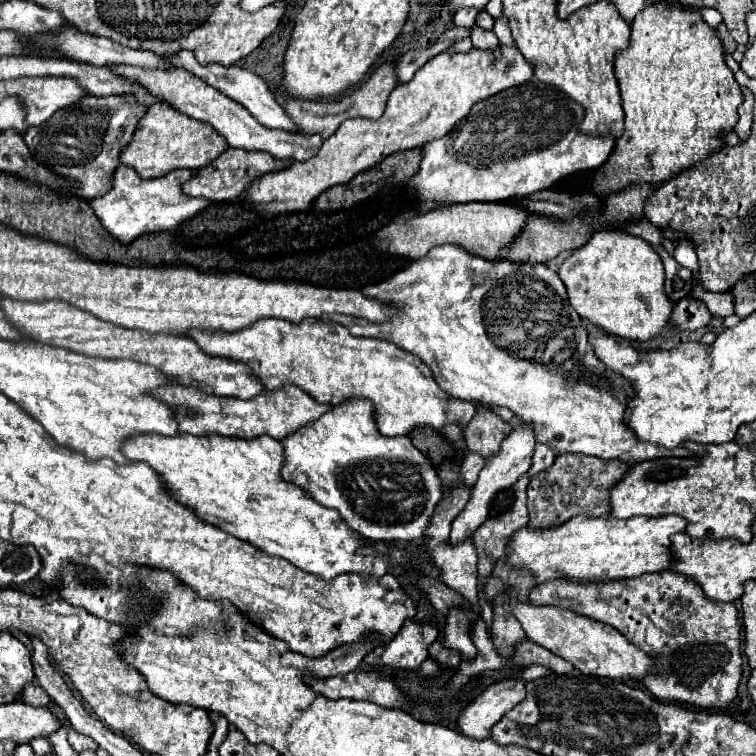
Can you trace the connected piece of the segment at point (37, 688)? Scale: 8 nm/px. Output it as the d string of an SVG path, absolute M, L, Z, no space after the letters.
M30 682L24 686L24 692L22 692L22 700L30 706L46 706L50 702L50 696L44 692L44 688L36 682Z

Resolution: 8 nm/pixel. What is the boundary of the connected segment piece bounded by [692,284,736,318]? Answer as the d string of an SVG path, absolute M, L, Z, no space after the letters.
M694 284L692 286L692 296L696 296L698 300L704 300L704 304L708 306L708 310L712 310L714 316L732 316L734 314L734 296L732 292L724 292L724 294L712 294L712 292L706 292L704 288L700 288L700 284Z

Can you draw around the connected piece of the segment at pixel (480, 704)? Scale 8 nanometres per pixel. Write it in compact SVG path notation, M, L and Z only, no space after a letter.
M502 680L498 684L482 690L470 704L458 714L456 726L468 738L488 738L494 720L500 720L508 710L512 710L522 698L524 682L522 680Z

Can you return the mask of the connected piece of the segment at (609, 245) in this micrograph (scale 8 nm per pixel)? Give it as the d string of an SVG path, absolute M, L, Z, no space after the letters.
M618 230L596 232L582 248L578 248L572 256L564 260L564 264L558 270L558 276L568 290L568 298L574 310L582 318L606 330L608 334L628 340L650 340L670 324L674 300L670 300L668 294L664 292L664 266L660 256L642 238Z

